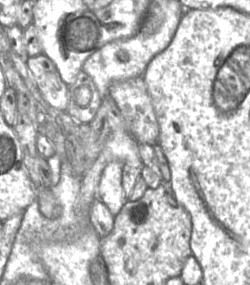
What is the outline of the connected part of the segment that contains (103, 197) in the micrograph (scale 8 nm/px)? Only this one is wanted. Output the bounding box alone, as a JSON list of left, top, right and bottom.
[97,161,128,215]

